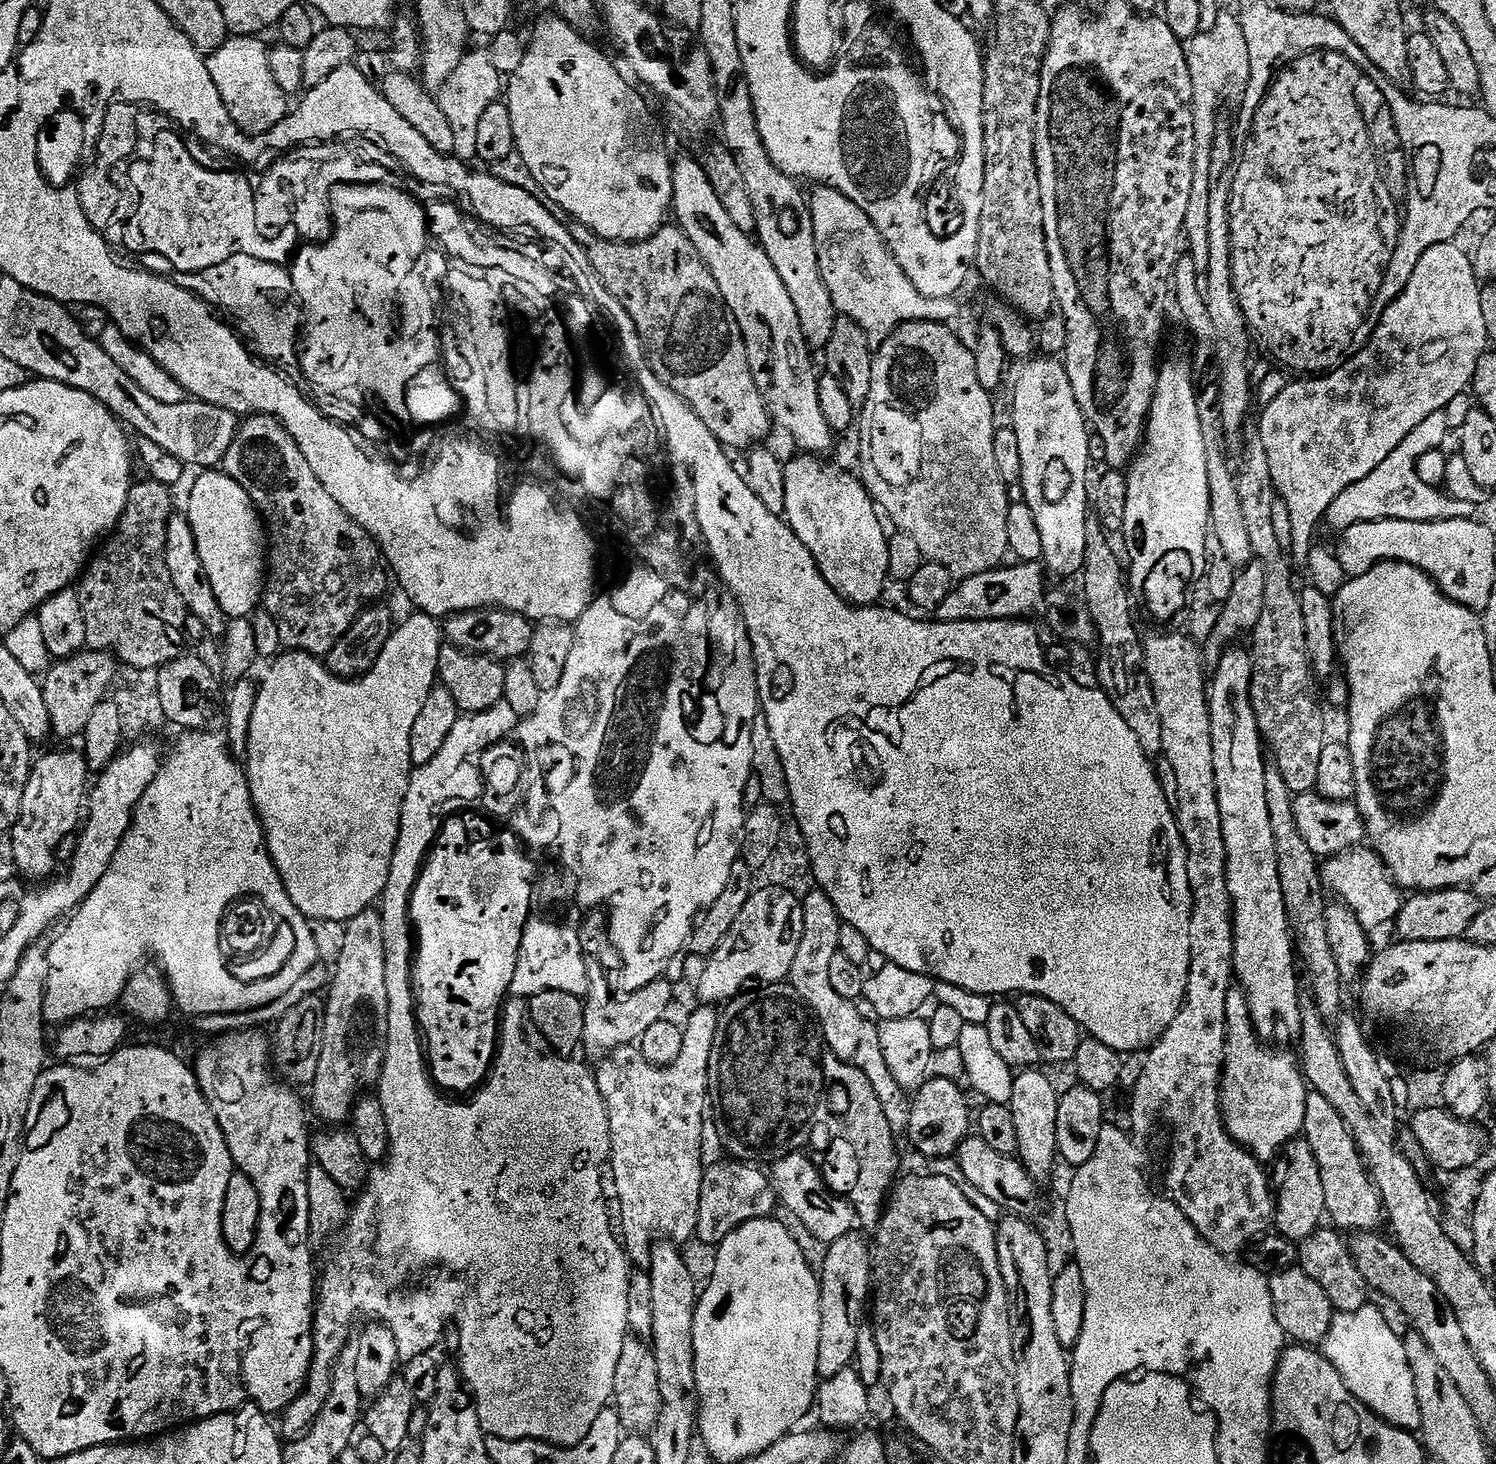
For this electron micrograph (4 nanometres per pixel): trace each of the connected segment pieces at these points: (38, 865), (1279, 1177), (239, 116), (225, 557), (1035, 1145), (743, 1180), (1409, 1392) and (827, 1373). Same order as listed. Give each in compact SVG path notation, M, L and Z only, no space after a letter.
M83 751L48 752L40 761L37 759L31 765L25 797L22 798L21 816L10 833L12 839L10 860L15 864L17 873L25 872L32 879L29 881L40 882L57 871L56 851L59 843L67 835L77 831L89 792L90 769Z
M1303 1138L1290 1141L1275 1161L1274 1228L1284 1238L1299 1242L1310 1238L1325 1223L1326 1190L1322 1190L1322 1174L1310 1142Z
M233 35L206 60L210 78L214 78L214 86L218 86L218 94L222 94L230 118L248 136L275 133L278 122L282 122L290 111L289 97L278 86L274 70L270 70L269 45L260 40L255 35Z
M204 470L197 476L200 477L193 482L192 493L188 496L186 515L190 526L194 530L194 542L198 542L198 558L202 558L202 566L206 570L206 578L210 582L210 590L214 590L214 598L218 598L218 606L222 606L222 610L229 621L251 617L261 607L264 599L264 581L266 579L266 525L260 513L256 511L256 504L250 498L250 494L246 494L246 490L242 490L242 486L238 486L238 482L234 482L234 478L230 478L227 472L223 470Z
M1020 1070L1015 1073L1010 1107L1014 1114L1014 1130L1018 1130L1018 1159L1032 1180L1043 1182L1048 1171L1058 1164L1056 1123L1061 1093L1056 1092L1050 1077L1036 1071L1040 1070Z
M729 1159L728 1164L716 1164L705 1167L702 1182L702 1198L698 1202L698 1226L695 1239L704 1244L718 1246L738 1226L751 1220L766 1220L778 1208L776 1190L771 1179L764 1176L759 1167L747 1162Z
M1373 1306L1353 1312L1336 1312L1328 1335L1322 1341L1324 1357L1338 1370L1350 1386L1368 1384L1366 1403L1371 1412L1396 1428L1416 1430L1420 1427L1418 1394L1414 1390L1414 1374L1406 1362L1403 1339L1388 1325L1388 1320Z
M859 1231L848 1232L827 1245L824 1265L818 1268L820 1282L820 1309L822 1326L818 1338L818 1370L824 1380L834 1378L842 1370L853 1367L858 1346L858 1334L862 1330L860 1319L865 1319L866 1305L873 1291L872 1254L870 1244L863 1240Z

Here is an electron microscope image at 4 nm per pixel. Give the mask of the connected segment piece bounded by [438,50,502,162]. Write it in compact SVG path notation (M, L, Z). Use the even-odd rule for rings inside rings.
M469 50L464 53L462 62L458 62L458 70L450 74L450 78L438 90L438 99L442 114L454 129L454 155L457 160L472 162L476 160L478 150L478 121L486 114L491 104L497 103L502 96L502 77L494 70L494 62L490 62L487 51Z

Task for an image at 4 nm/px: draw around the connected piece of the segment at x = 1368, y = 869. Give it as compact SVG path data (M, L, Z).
M1368 846L1349 848L1337 856L1329 856L1323 861L1324 886L1338 898L1339 903L1349 908L1357 916L1358 922L1368 934L1383 924L1391 925L1400 912L1402 892L1395 880L1388 875L1388 868L1380 861L1380 856Z

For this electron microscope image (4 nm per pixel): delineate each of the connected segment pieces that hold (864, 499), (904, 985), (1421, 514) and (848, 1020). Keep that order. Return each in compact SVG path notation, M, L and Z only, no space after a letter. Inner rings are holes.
M800 454L797 455L797 460L787 461L784 464L784 485L786 486L786 506L783 510L783 515L786 517L786 523L791 528L793 534L802 542L802 546L806 546L806 550L810 550L810 554L816 560L816 565L820 568L820 572L826 578L826 582L838 593L838 595L847 600L853 606L872 606L877 603L876 600L884 592L884 587L890 584L888 574L888 540L889 533L884 533L884 528L880 525L880 520L876 517L878 513L877 505L874 503L871 496L868 494L868 489L855 475L852 476L848 472L843 472L840 468L835 468L832 464L827 464L827 459L821 458L816 454Z
M885 963L884 968L880 968L876 973L867 977L863 999L868 1000L868 1004L880 1015L881 1021L900 1020L908 1017L915 1017L923 1013L924 1003L932 996L932 987L936 996L935 1001L939 1004L953 1007L965 1024L984 1025L989 1020L990 1010L993 1001L987 996L974 995L974 993L962 990L961 987L954 986L952 983L942 983L934 981L931 976L914 974L914 970L906 970L897 964Z
M1447 411L1435 412L1422 425L1411 431L1390 454L1377 470L1368 474L1361 482L1348 486L1338 498L1331 503L1325 516L1337 532L1343 532L1350 526L1362 521L1402 520L1402 521L1440 521L1473 519L1478 506L1466 501L1458 501L1435 485L1422 482L1416 472L1417 462L1422 454L1439 451L1444 445L1448 430Z
M812 890L808 897L803 897L802 914L802 942L798 946L798 954L794 954L790 987L810 1009L824 1043L836 1055L837 1060L851 1061L862 1042L866 1024L856 1009L857 1005L842 998L842 994L838 994L834 991L834 986L830 986L830 958L834 958L834 954L840 951L842 921L834 902L830 902L830 898L822 890Z

